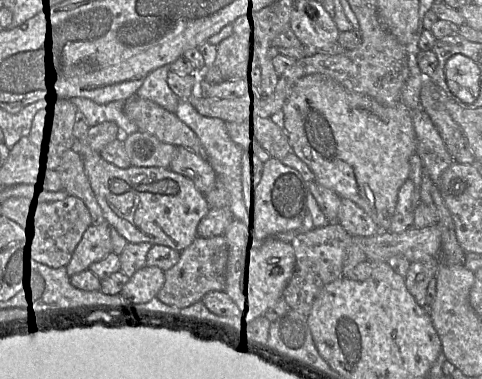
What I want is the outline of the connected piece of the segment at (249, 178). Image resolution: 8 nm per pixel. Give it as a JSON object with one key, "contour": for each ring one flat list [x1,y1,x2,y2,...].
{"contour":[[179,98,175,115,196,134,205,148,207,160,229,191,229,210,233,214,233,218,239,219,244,224,253,224,254,195,265,174,266,153,234,143,228,135,225,121,201,115,189,99]]}

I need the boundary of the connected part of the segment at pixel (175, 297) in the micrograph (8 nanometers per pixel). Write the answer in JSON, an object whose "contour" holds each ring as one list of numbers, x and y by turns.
{"contour":[[197,236,192,243,180,251,179,260,171,268,165,271,165,282,157,297,168,305,186,307,201,300,203,294,211,289,223,290,223,272,225,253,225,240,223,236,203,237]]}

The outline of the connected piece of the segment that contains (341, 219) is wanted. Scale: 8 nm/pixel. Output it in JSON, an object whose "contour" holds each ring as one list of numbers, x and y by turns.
{"contour":[[347,198,341,199,337,221,352,236,370,236,380,230,360,206]]}

